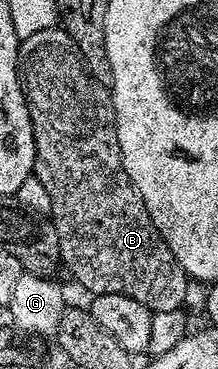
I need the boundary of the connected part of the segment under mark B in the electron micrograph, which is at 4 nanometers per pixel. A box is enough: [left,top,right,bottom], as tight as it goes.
[17,25,191,312]

